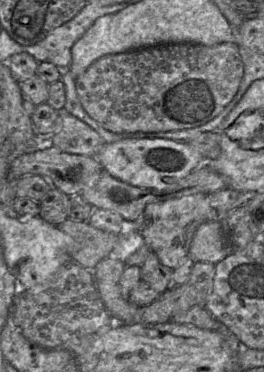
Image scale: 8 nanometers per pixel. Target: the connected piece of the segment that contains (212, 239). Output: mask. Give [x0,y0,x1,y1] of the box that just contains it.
[189,221,230,264]

